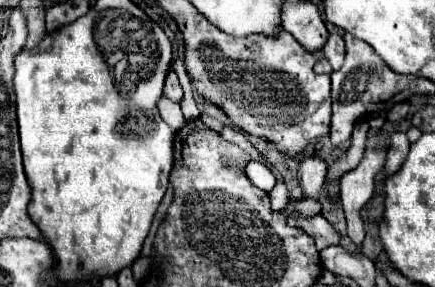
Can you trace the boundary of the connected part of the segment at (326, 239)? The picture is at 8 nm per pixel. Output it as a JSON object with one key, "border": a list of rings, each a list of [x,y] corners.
{"border":[[[315,215],[315,217],[309,217],[309,219],[303,219],[303,217],[295,219],[295,217],[291,217],[289,225],[305,229],[305,233],[309,233],[315,239],[319,251],[323,247],[329,247],[329,245],[339,245],[339,235],[337,235],[335,227],[321,215]]]}

